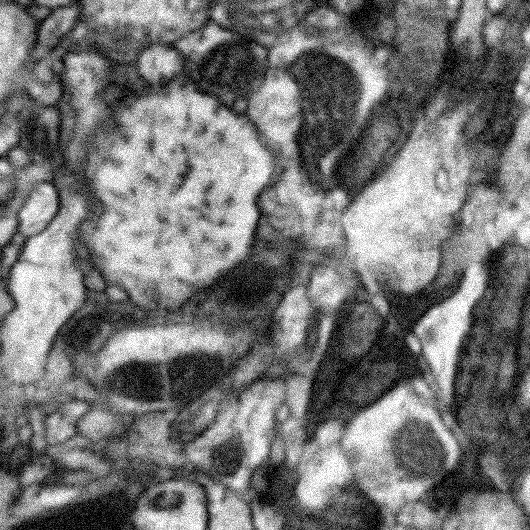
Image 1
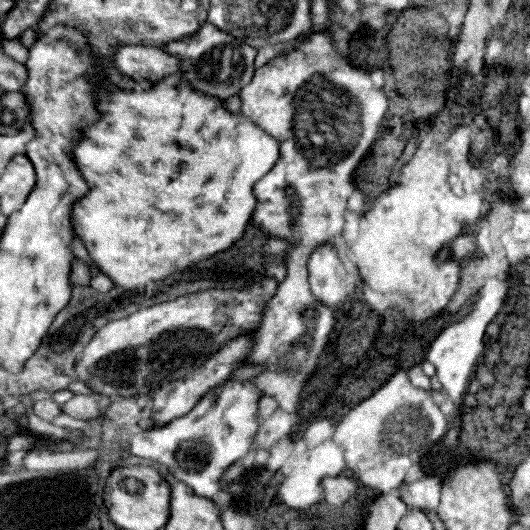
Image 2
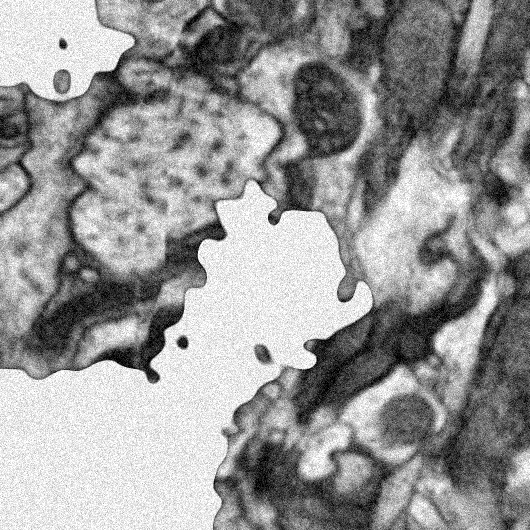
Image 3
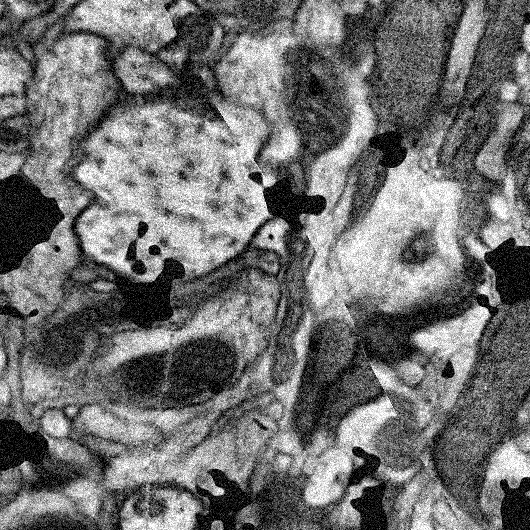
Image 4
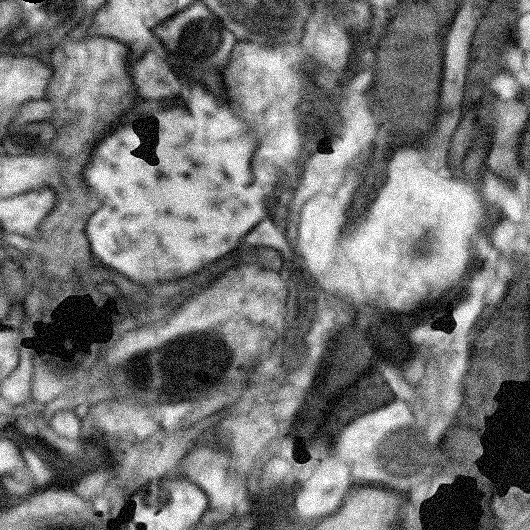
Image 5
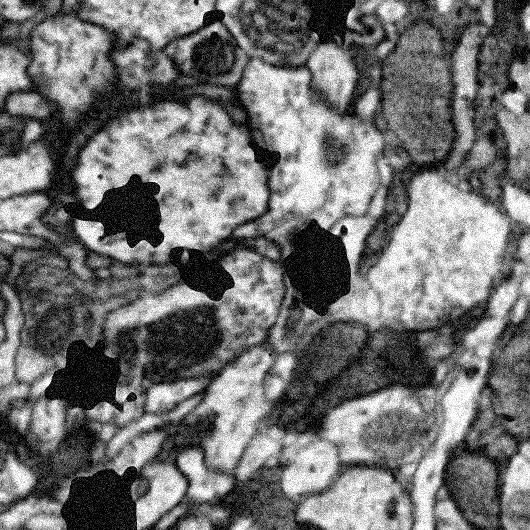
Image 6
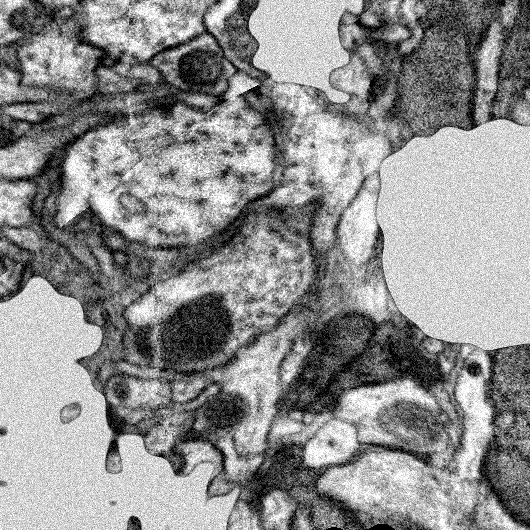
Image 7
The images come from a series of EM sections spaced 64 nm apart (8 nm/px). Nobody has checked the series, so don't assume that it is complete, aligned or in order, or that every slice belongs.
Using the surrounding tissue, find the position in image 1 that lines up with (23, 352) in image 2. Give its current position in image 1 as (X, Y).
(41, 345)

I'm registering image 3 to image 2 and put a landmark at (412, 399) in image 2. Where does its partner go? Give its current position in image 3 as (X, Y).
(415, 389)

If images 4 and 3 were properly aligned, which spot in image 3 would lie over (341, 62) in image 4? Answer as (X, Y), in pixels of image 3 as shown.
(349, 77)

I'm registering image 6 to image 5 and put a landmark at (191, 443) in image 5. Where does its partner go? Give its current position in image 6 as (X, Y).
(172, 426)

